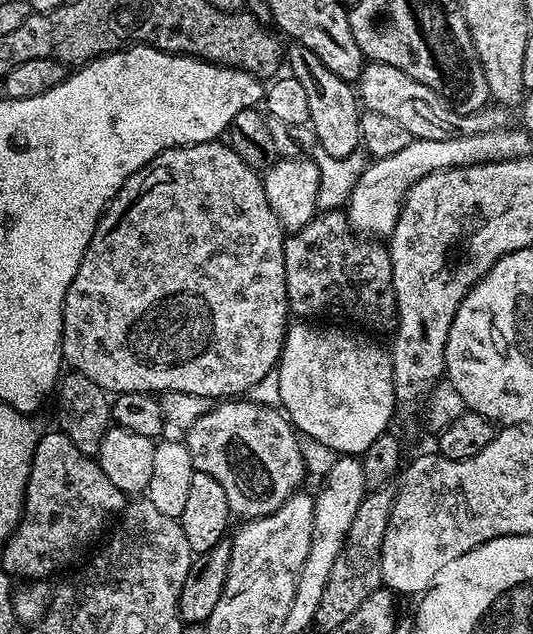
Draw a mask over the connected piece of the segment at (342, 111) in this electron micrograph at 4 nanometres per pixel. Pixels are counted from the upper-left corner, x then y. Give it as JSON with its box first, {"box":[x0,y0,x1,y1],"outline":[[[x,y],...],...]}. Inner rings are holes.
{"box":[287,43,361,157],"outline":[[[293,43],[287,49],[287,69],[292,77],[299,79],[311,106],[309,124],[317,137],[319,149],[329,156],[345,157],[358,152],[361,145],[361,114],[359,98],[354,86],[339,79],[335,71],[327,71],[327,63],[311,51],[311,47]]]}

